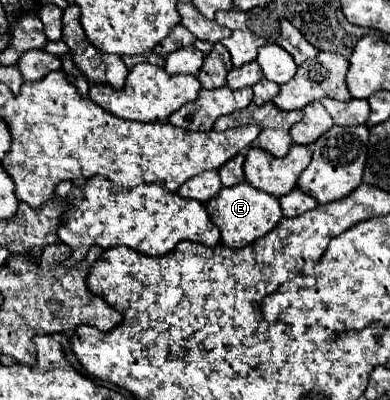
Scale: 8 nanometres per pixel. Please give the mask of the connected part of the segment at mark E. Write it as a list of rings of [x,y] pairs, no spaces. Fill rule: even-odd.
[[[239,183],[235,187],[223,187],[217,193],[217,197],[213,197],[209,203],[205,203],[205,207],[207,207],[211,221],[221,231],[221,243],[225,243],[227,247],[233,247],[233,249],[245,247],[251,241],[259,239],[261,235],[267,235],[273,227],[277,227],[277,223],[283,217],[279,199],[275,195],[269,195],[267,191],[255,189],[249,183]]]

